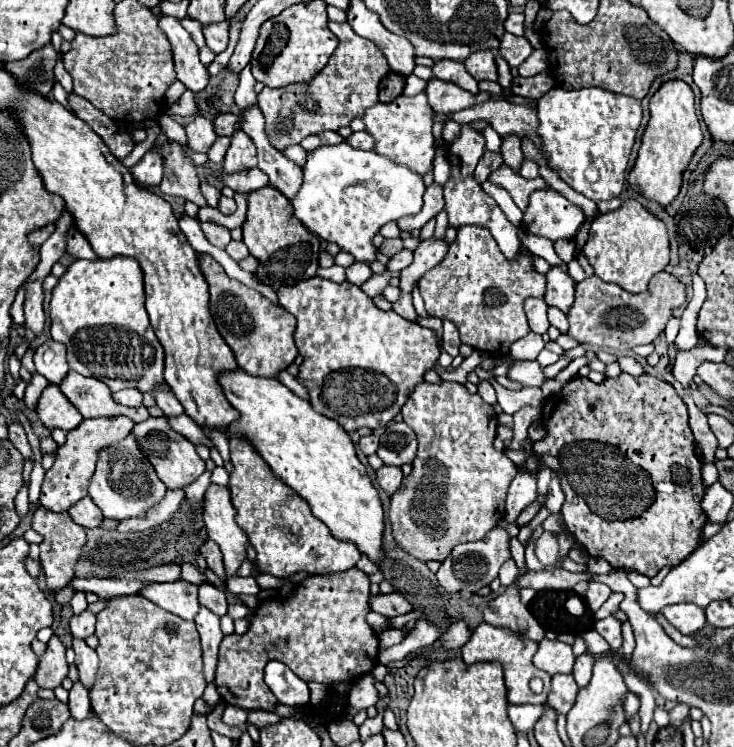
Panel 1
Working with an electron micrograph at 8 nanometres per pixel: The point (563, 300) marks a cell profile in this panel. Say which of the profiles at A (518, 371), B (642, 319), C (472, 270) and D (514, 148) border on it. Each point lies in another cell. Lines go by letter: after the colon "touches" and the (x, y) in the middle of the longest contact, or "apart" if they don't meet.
A: apart
B: touches (572, 299)
C: touches (544, 286)
D: apart

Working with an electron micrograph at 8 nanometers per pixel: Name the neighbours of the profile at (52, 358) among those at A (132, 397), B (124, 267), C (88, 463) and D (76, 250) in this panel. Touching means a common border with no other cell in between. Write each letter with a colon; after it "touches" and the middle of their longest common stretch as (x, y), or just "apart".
A: apart
B: touches (66, 350)
C: apart
D: apart

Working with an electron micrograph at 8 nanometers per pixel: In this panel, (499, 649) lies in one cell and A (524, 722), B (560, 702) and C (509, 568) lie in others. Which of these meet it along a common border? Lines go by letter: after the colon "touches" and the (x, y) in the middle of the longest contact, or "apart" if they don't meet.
A: touches (526, 704)
B: touches (550, 689)
C: apart

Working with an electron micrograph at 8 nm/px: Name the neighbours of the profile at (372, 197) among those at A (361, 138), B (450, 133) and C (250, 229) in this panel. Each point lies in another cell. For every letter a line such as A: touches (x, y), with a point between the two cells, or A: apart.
A: touches (357, 148)
B: apart
C: touches (300, 221)

